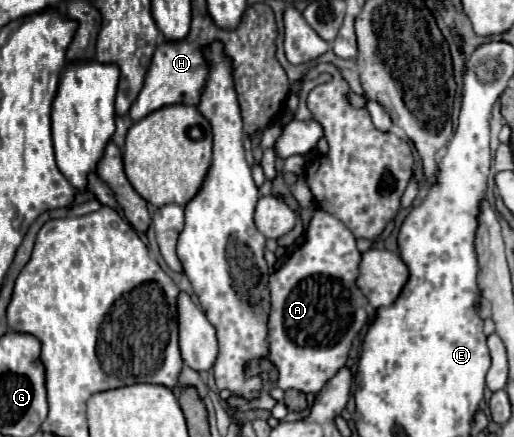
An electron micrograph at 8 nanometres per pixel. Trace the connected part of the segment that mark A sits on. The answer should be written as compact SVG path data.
M316 209L308 231L306 243L298 247L292 257L270 275L270 295L272 295L272 313L270 313L270 361L278 369L278 387L280 389L298 389L302 393L318 393L324 383L334 377L334 373L346 365L352 339L358 335L362 325L368 321L368 299L362 295L356 279L360 275L360 251L356 249L356 239L350 229L338 221L334 215Z

